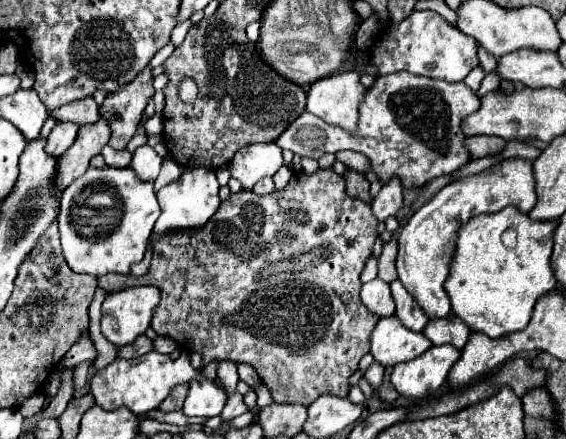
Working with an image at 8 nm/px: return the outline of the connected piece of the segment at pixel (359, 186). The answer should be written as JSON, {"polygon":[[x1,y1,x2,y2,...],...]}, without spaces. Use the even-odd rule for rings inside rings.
{"polygon":[[347,170,345,182,347,182,347,194,349,194,349,196,353,196,353,198,357,198,357,200,363,200,363,202,371,202,369,182,365,180,365,176,363,176,361,172]]}

